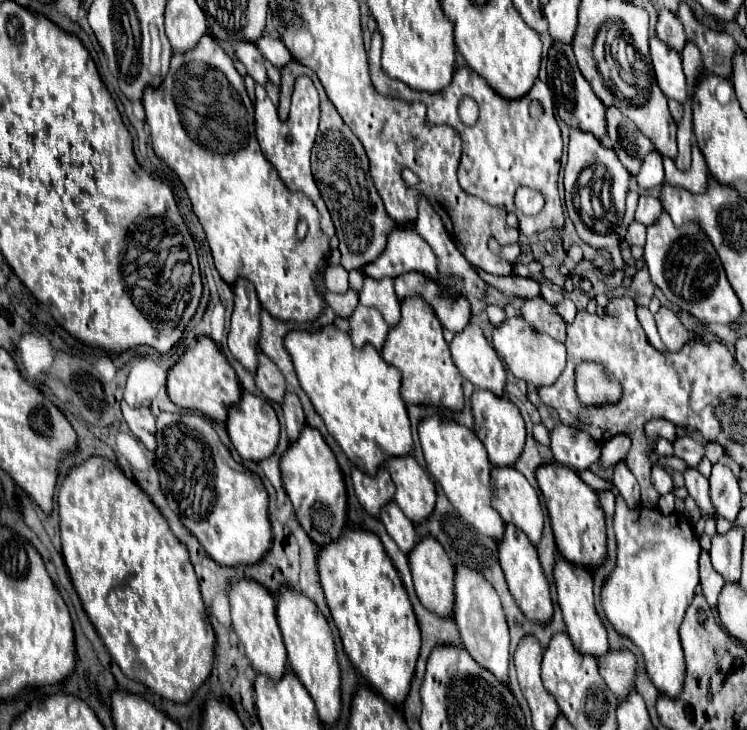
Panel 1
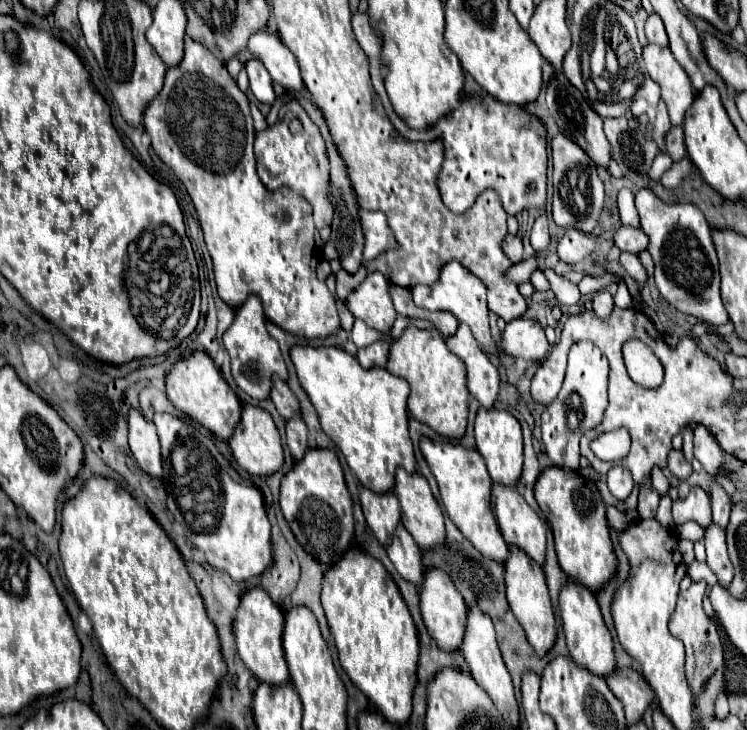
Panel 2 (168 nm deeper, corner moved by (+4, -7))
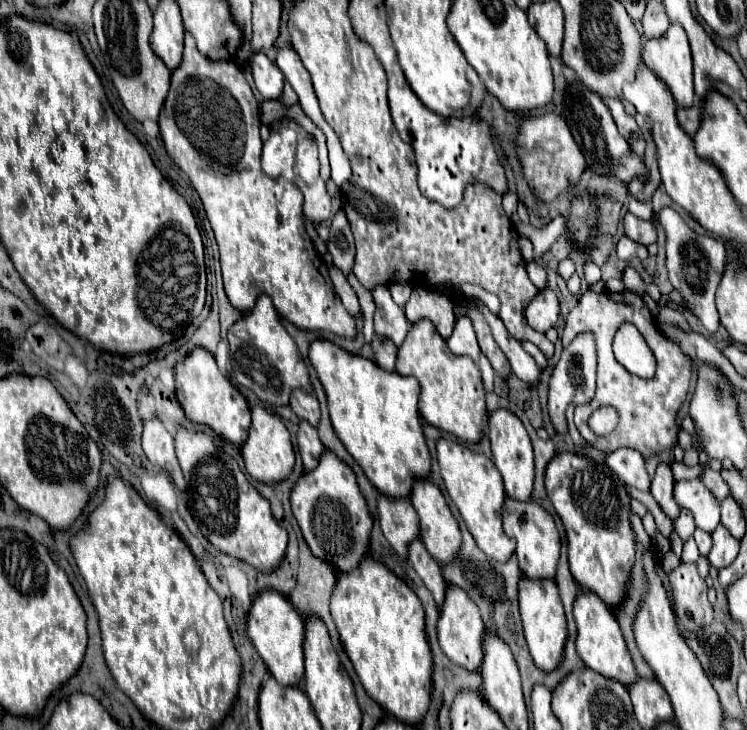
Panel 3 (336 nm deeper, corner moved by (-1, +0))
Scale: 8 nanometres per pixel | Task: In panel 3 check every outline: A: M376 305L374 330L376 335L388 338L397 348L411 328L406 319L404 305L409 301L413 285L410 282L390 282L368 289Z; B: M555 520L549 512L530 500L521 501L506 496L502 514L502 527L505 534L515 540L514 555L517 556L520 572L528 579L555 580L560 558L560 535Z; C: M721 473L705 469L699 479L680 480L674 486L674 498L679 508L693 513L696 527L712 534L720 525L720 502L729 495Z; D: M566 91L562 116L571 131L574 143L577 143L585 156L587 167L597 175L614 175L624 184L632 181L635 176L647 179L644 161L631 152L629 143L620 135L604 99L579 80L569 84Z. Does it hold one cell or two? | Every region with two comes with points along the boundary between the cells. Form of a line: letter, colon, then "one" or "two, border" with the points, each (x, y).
A: two, border (389, 285), (390, 296), (403, 308)
B: one
C: two, border (700, 478), (699, 480), (719, 502)
D: one

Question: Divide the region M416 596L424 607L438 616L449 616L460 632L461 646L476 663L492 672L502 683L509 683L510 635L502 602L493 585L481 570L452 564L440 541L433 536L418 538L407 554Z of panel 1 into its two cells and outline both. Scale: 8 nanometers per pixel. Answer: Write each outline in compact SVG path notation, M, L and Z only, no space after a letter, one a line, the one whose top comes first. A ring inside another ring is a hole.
M433 536L418 538L414 547L408 552L407 559L418 600L429 611L437 613L438 616L450 617L453 606L455 564L452 564L448 554L445 554L444 547L441 547L440 541Z
M455 564L453 606L450 616L460 632L461 646L476 663L492 672L502 683L509 683L510 635L502 602L493 585L484 578L481 570Z

